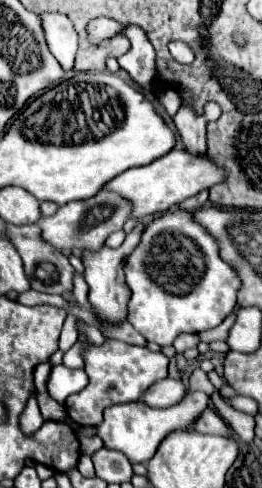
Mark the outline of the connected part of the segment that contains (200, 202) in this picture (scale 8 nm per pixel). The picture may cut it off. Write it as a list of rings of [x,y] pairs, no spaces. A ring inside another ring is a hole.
[[[200,192],[198,196],[192,196],[192,198],[184,200],[184,202],[180,202],[178,206],[180,206],[182,210],[192,212],[192,210],[200,210],[200,208],[202,208],[206,202],[208,202],[208,192]]]

